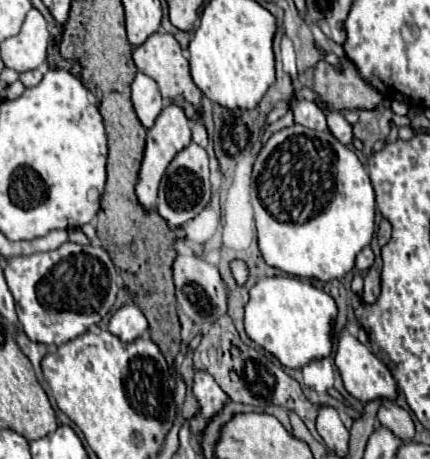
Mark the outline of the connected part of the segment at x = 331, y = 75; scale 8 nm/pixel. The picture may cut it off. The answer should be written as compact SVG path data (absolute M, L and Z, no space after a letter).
M340 59L340 63L342 69L326 61L318 61L314 67L312 91L318 95L316 105L324 115L350 109L374 111L382 105L384 97L358 75L354 65L348 59Z

